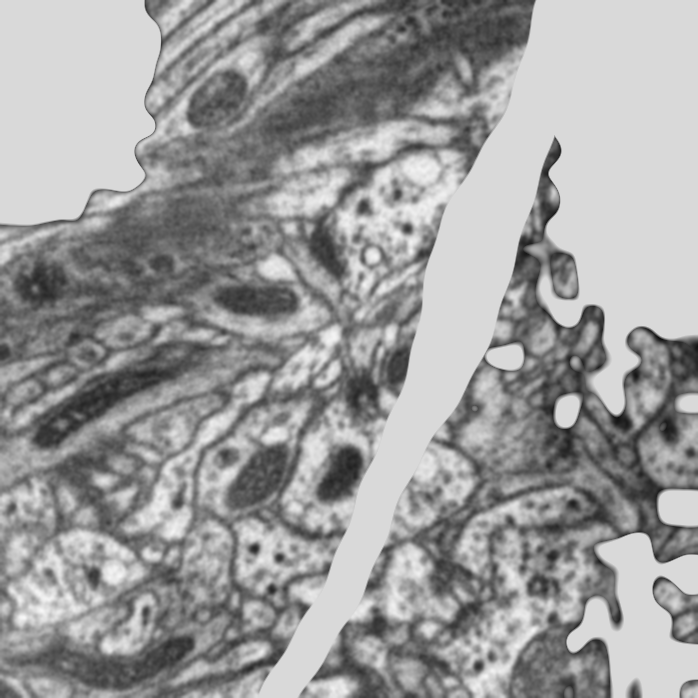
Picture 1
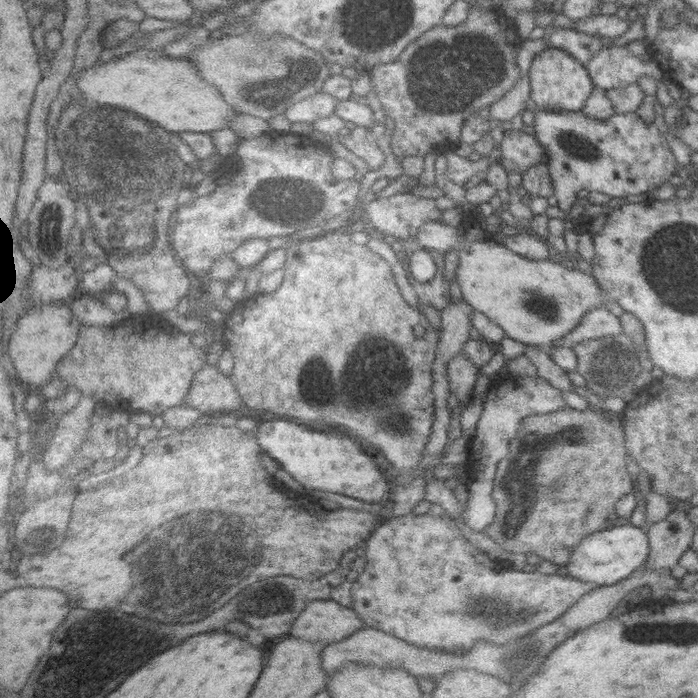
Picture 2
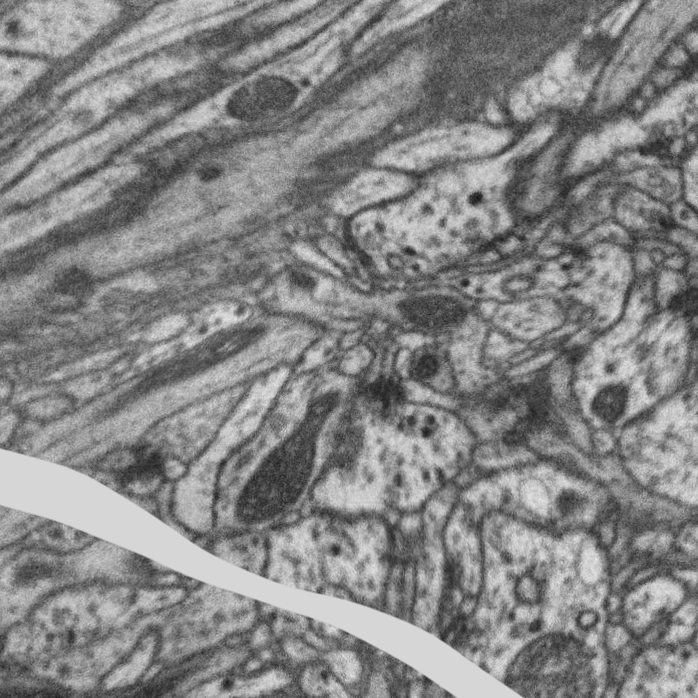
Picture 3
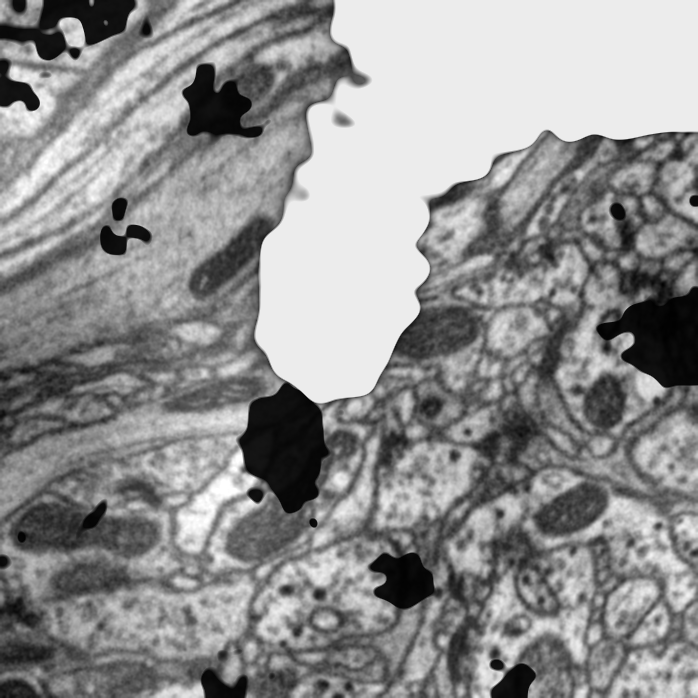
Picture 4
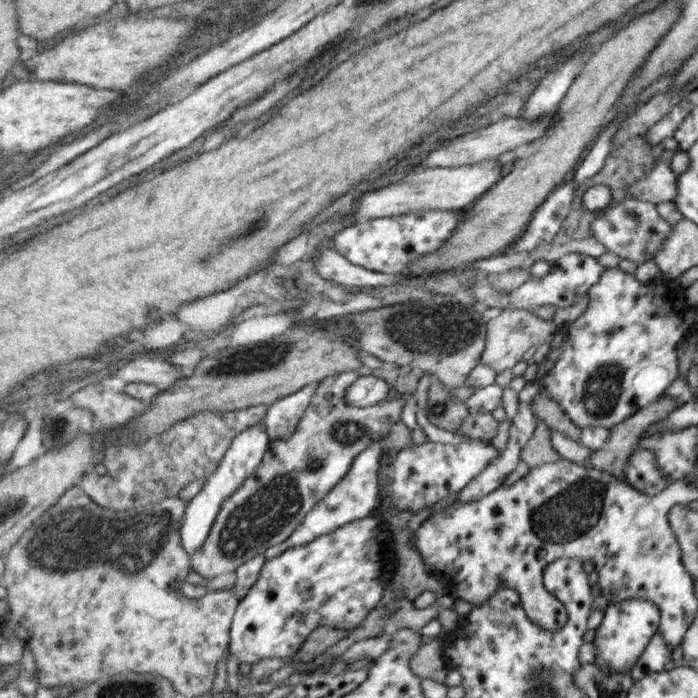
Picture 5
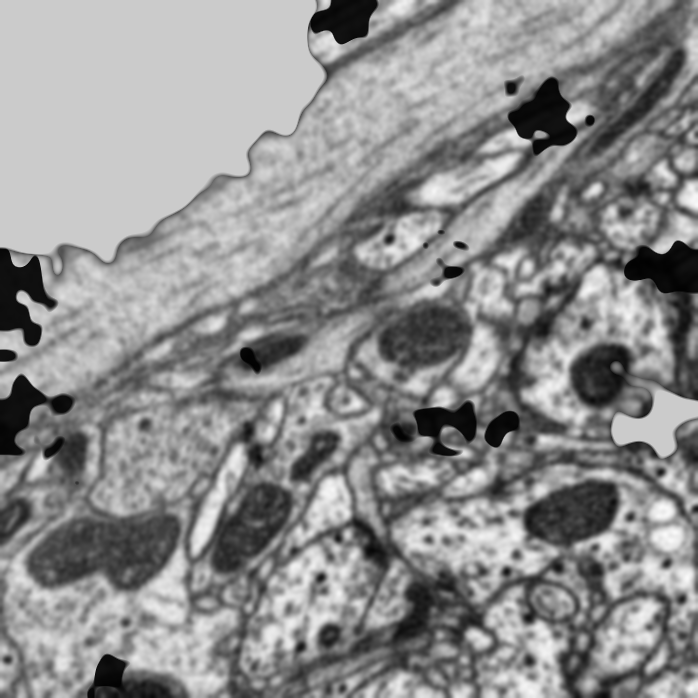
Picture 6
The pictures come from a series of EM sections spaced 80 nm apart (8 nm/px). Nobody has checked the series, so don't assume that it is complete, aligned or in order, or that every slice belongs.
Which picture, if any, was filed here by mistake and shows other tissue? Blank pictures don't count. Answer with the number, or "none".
2

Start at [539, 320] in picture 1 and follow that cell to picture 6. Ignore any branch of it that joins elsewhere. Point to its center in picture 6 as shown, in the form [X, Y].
[485, 348]

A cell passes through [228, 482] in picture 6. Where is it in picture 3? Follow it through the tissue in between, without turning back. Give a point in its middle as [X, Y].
[193, 503]

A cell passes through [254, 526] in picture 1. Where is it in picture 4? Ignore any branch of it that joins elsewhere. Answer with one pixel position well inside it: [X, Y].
[360, 578]

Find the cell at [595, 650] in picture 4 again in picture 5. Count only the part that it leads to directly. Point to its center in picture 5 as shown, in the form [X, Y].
[605, 692]

